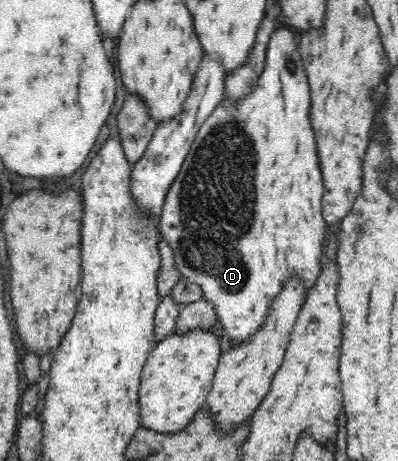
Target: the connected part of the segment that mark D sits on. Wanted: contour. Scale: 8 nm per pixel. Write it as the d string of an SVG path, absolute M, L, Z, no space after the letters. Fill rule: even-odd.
M278 23L271 39L269 39L263 68L263 72L249 95L245 95L241 99L222 100L213 111L213 114L199 128L197 137L195 137L191 149L187 153L175 181L173 181L169 192L165 195L158 223L160 237L165 239L173 250L177 271L182 277L186 277L187 281L196 283L201 288L201 298L213 304L219 326L222 326L222 329L226 332L225 335L229 337L229 343L232 346L247 341L249 337L256 335L257 331L261 329L263 321L267 319L265 315L269 311L269 305L271 305L273 297L277 297L279 291L283 289L283 285L285 285L283 281L287 277L298 277L300 283L307 290L315 285L318 275L321 273L321 257L323 257L323 248L325 247L323 241L325 241L327 223L322 216L323 174L320 170L319 158L316 152L313 128L309 122L309 109L311 109L309 76L305 72L305 62L299 56L299 45L295 40L295 34L291 33L290 27Z

